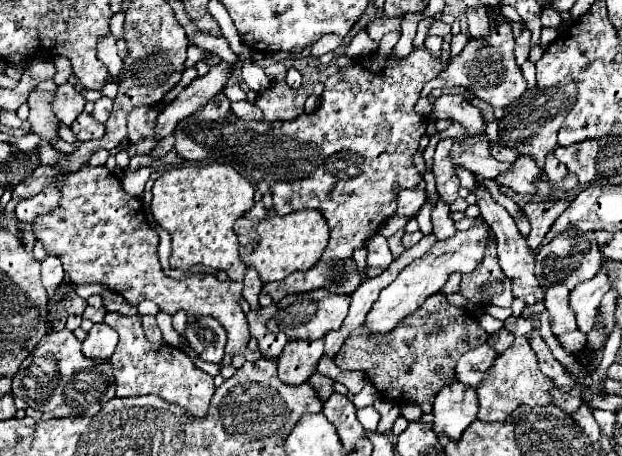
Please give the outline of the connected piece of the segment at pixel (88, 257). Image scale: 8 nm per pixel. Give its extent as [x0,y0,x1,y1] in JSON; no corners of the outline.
[32,164,264,360]

